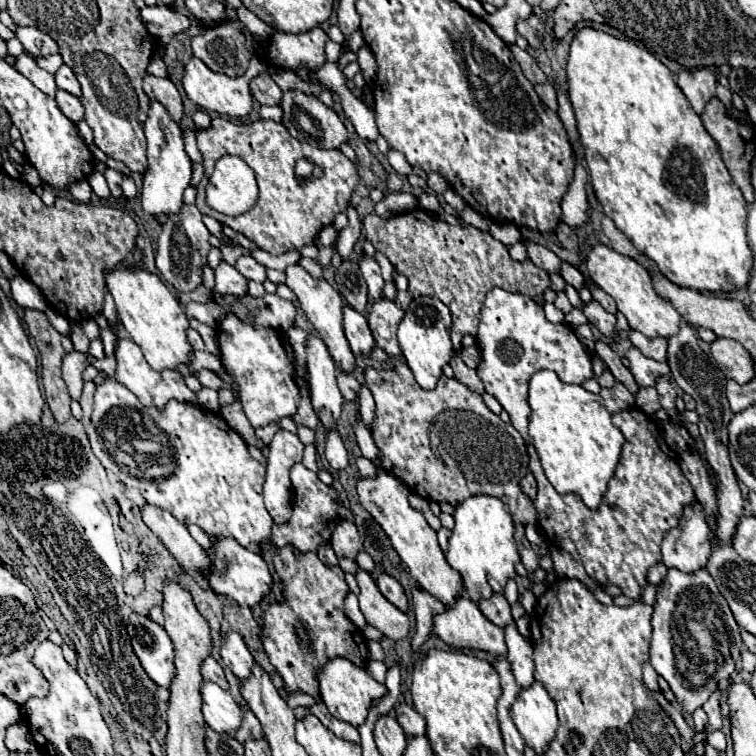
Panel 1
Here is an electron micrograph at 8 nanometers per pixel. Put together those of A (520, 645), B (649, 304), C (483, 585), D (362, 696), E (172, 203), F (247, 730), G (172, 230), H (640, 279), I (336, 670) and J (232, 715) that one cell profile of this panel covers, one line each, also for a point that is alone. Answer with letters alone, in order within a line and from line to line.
A
B H
C
D I
E
F
G
J

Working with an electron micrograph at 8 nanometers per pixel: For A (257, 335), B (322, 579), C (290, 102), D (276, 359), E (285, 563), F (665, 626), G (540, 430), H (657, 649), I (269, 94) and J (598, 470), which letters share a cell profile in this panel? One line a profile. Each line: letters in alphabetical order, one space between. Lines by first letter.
A D
B E
C
F H
G J
I

